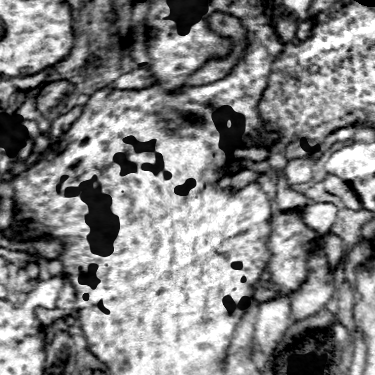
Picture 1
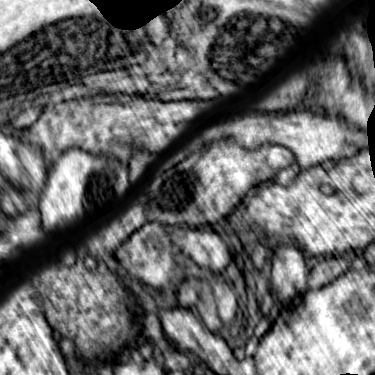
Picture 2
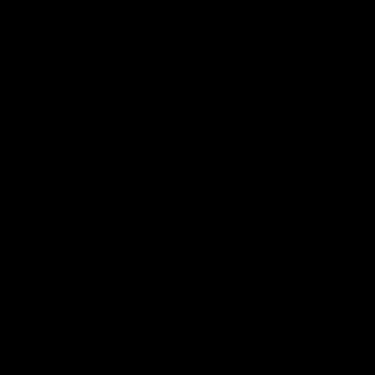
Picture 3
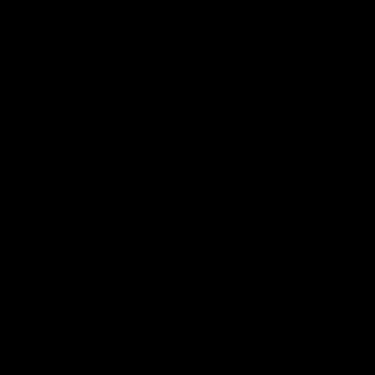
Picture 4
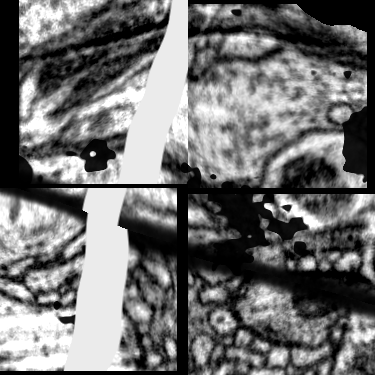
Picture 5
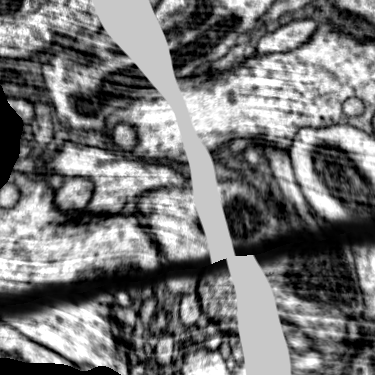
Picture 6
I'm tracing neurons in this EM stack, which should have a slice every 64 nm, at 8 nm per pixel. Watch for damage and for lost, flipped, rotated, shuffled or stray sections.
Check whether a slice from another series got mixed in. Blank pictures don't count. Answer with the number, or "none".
1

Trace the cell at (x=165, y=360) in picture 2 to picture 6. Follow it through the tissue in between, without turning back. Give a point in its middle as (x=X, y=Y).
(x=165, y=349)

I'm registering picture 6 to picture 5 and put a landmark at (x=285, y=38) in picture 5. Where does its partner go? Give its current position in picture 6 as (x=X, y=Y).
(x=320, y=33)

